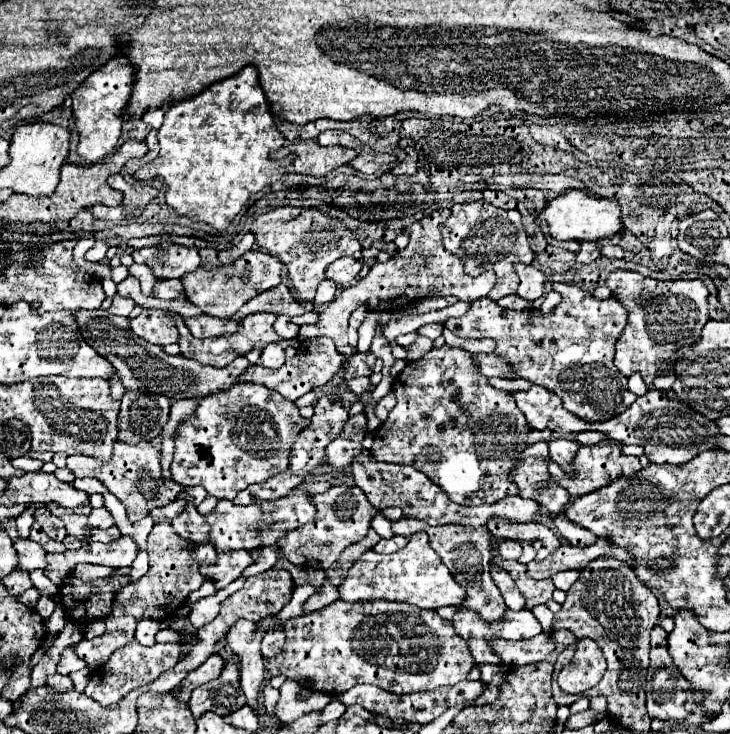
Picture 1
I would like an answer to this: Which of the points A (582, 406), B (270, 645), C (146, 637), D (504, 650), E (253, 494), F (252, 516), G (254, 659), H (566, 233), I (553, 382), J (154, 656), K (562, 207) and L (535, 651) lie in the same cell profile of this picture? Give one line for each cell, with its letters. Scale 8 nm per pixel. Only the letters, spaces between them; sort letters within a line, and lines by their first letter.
A I
B
C
D L
E
F
G
H K
J

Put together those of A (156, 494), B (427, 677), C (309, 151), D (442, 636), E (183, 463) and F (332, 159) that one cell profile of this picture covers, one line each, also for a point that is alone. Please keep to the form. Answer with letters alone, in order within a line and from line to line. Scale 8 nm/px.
A
B D
C F
E

